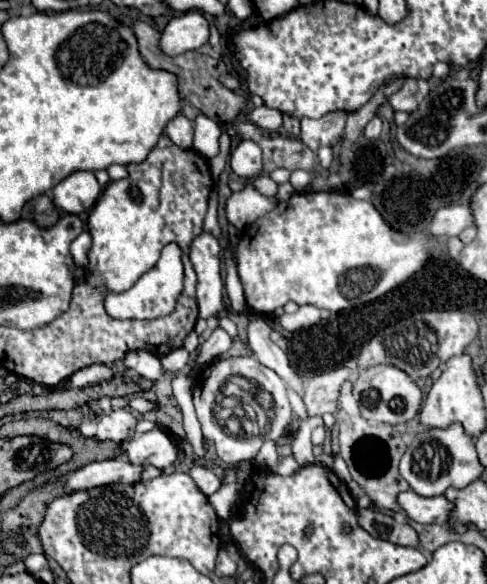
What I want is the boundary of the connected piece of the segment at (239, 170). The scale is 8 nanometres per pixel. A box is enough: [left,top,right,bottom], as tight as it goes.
[230,141,262,179]

